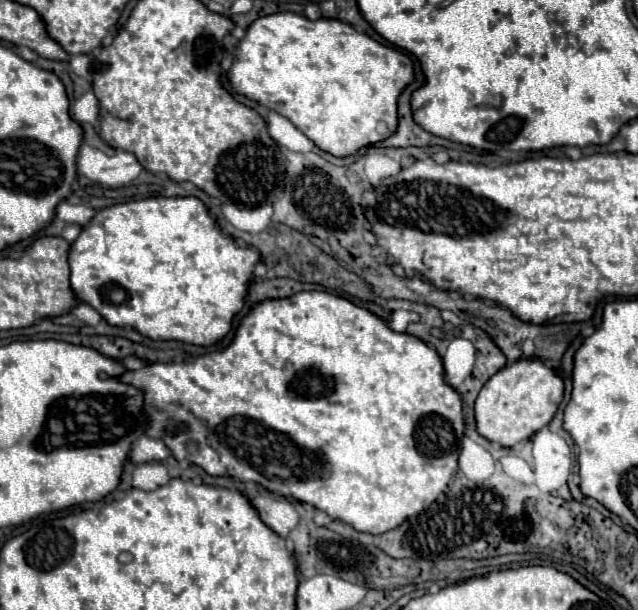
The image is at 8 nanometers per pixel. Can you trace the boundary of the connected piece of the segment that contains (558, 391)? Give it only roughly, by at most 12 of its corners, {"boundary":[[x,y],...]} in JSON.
{"boundary":[[542,359],[486,381],[476,429],[514,447],[546,427],[564,395]]}

